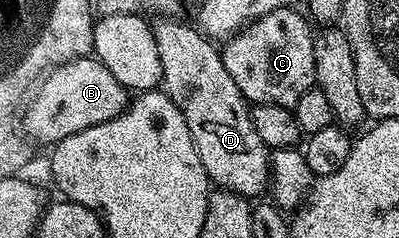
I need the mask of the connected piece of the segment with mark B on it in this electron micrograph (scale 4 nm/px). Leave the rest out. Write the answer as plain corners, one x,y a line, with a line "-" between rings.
96,57
78,58
58,65
43,78
41,85
25,117
23,114
22,125
35,142
38,140
47,145
58,143
74,133
83,132
92,125
114,120
130,103
127,88
116,81
114,74

